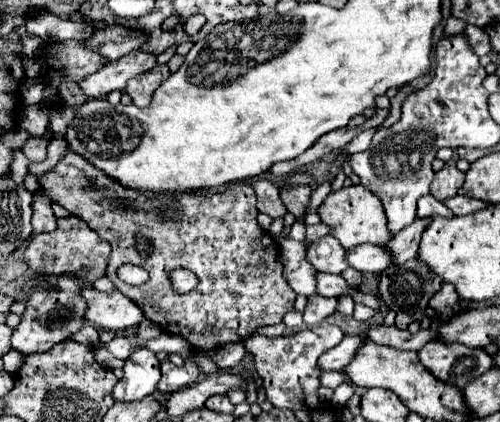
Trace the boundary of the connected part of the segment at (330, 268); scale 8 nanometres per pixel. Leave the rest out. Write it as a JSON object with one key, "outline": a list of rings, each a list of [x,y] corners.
{"outline":[[[324,236],[318,242],[310,244],[306,250],[306,260],[314,266],[316,272],[340,274],[348,268],[346,250],[338,244],[334,236]]]}

